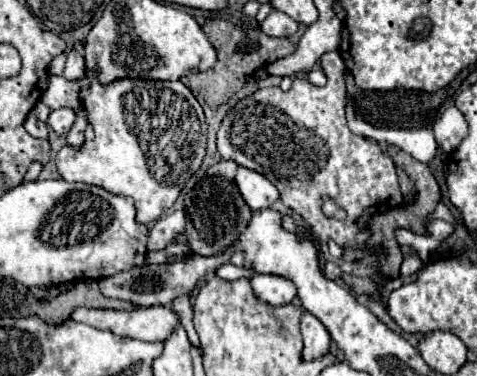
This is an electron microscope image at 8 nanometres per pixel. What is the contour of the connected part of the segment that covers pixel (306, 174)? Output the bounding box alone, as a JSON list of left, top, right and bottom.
[216,51,404,250]

